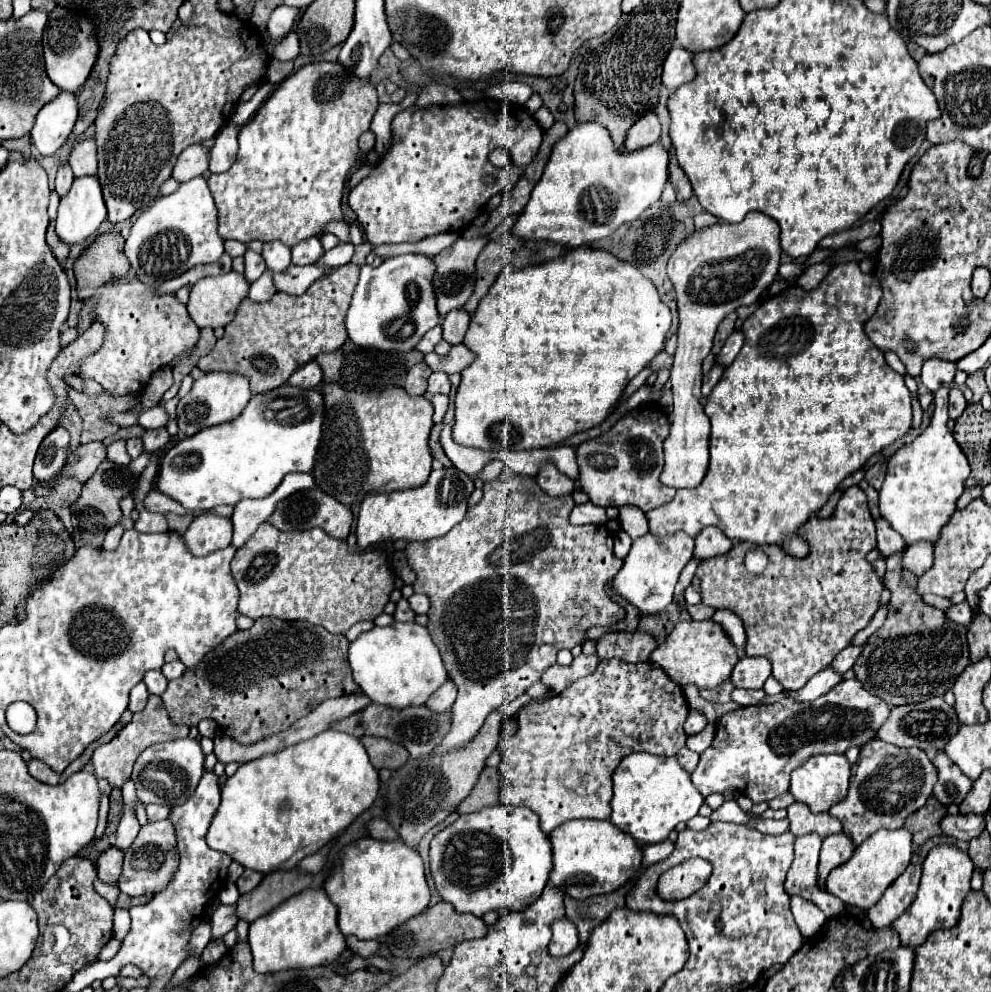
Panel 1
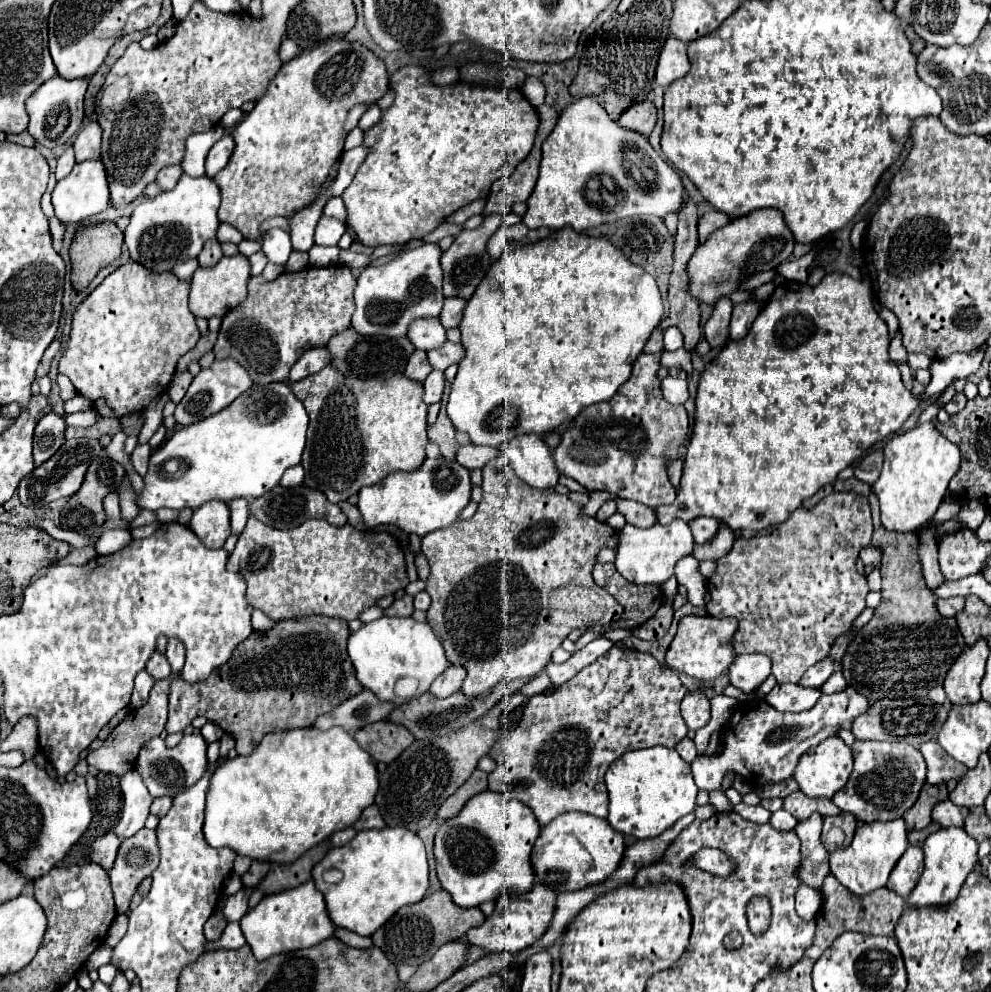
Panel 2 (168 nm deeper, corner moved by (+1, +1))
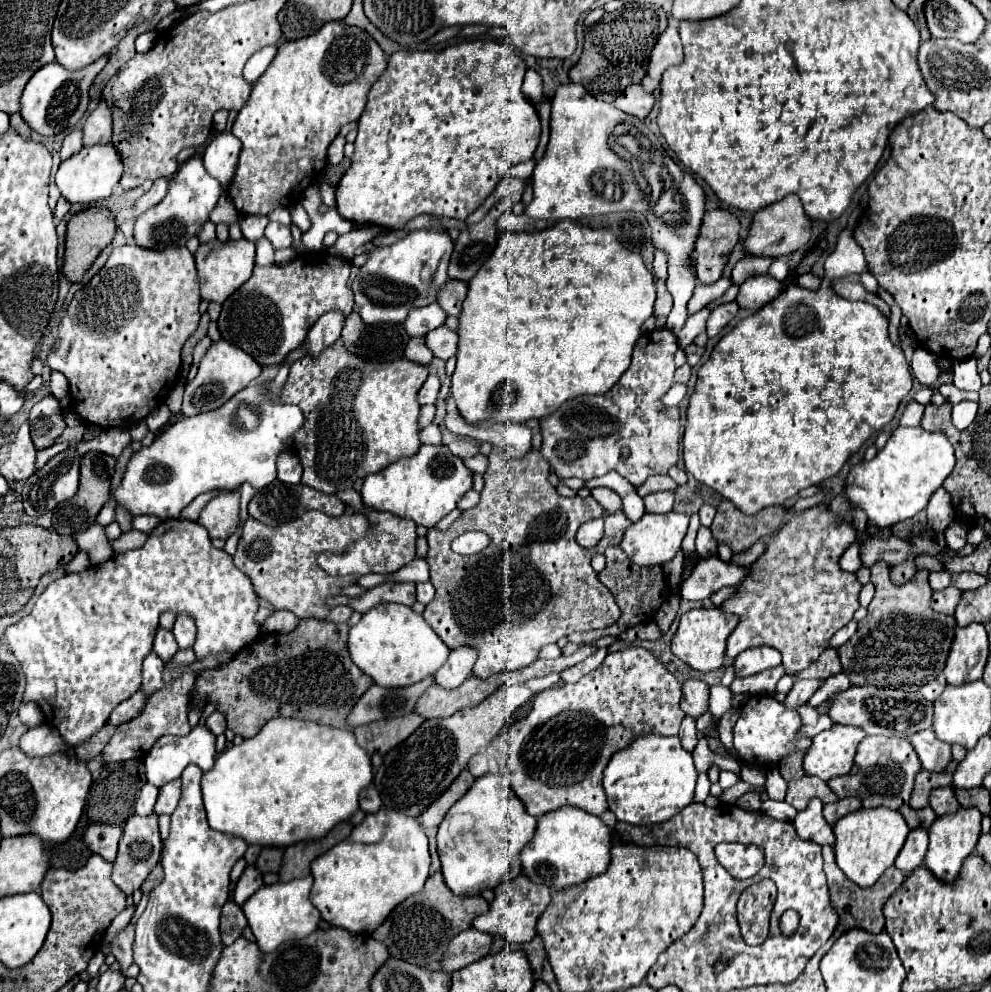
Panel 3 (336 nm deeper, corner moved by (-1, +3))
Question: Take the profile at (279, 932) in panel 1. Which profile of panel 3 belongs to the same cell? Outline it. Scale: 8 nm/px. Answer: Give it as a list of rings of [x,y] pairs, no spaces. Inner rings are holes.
[[[312,876],[298,878],[286,884],[276,882],[272,886],[262,886],[256,894],[248,898],[248,902],[244,902],[242,906],[244,916],[262,952],[274,952],[276,946],[288,940],[310,936],[312,932],[318,930],[318,924],[322,918],[320,918],[320,912],[310,902],[310,888],[312,888]]]

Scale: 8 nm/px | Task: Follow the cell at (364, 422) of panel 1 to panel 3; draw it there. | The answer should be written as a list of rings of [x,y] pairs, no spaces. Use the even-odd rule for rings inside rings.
[[[342,340],[318,358],[304,356],[294,362],[280,400],[300,406],[306,416],[292,446],[304,466],[302,482],[324,494],[336,494],[396,460],[416,454],[422,446],[418,436],[420,404],[416,396],[426,376],[428,368],[410,360],[366,364],[352,356]]]

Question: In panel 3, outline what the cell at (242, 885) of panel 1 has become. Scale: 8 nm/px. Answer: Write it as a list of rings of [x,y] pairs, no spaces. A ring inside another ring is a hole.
[[[262,848],[260,856],[256,860],[256,868],[260,868],[262,874],[278,872],[280,860],[282,860],[282,848]]]

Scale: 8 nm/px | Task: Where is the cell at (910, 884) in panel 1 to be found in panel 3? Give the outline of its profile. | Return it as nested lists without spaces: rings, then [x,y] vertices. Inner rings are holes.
[[[916,828],[908,834],[904,848],[900,850],[900,856],[896,858],[896,868],[904,872],[904,876],[910,876],[916,868],[924,864],[924,856],[928,850],[928,830],[926,828]]]

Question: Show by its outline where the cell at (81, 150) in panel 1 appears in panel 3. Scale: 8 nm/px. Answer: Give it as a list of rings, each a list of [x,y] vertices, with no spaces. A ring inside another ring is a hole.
[[[100,102],[98,108],[84,122],[84,146],[108,144],[112,136],[112,116],[106,102]]]

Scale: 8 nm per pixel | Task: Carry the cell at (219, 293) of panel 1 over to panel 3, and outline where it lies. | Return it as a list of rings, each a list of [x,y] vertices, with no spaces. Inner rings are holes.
[[[242,238],[238,242],[214,240],[210,244],[200,244],[194,258],[196,258],[196,268],[198,268],[198,278],[200,278],[200,298],[206,302],[222,304],[236,288],[240,288],[252,276],[254,244],[246,238]]]

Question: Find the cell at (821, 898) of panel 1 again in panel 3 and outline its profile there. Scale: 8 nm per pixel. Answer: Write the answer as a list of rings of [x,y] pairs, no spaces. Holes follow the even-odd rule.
[[[812,798],[808,808],[798,812],[798,816],[792,824],[796,826],[796,832],[800,838],[812,840],[820,846],[824,846],[824,844],[834,846],[834,832],[822,816],[822,802],[818,798]]]

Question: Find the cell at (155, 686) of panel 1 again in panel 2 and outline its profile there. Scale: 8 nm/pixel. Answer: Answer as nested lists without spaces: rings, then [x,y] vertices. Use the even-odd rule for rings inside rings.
[[[154,652],[146,664],[146,670],[156,678],[156,680],[162,680],[162,678],[168,678],[172,674],[172,668],[168,664],[168,658],[162,654],[162,652]]]

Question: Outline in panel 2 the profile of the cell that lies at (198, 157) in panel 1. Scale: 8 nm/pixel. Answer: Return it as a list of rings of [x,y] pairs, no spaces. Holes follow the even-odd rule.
[[[170,166],[170,168],[162,168],[154,182],[160,186],[162,192],[166,192],[166,190],[172,190],[176,186],[180,176],[182,176],[182,168],[180,166]]]

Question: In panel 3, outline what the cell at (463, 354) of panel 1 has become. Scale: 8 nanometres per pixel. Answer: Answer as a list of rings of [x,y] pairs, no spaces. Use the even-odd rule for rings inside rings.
[[[446,326],[428,332],[426,344],[434,352],[434,356],[442,358],[442,360],[448,360],[458,354],[458,334],[448,330]]]

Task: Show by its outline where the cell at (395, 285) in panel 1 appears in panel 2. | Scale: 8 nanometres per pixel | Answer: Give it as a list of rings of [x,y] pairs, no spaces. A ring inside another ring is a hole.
[[[420,244],[418,248],[402,250],[400,256],[382,266],[364,268],[354,288],[354,330],[358,330],[358,334],[398,338],[406,336],[406,330],[414,318],[438,318],[444,302],[440,256],[442,250],[438,244]]]

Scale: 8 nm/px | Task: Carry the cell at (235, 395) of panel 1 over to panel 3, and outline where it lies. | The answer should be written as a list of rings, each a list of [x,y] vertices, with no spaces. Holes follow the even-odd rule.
[[[220,340],[220,342],[212,344],[210,350],[206,352],[206,356],[202,358],[200,366],[198,366],[196,378],[186,386],[184,402],[182,402],[182,414],[184,416],[196,416],[196,414],[220,408],[236,392],[240,392],[252,380],[256,380],[260,376],[260,372],[262,372],[260,364],[256,364],[252,360],[252,356],[248,356],[244,350],[228,344],[226,340]]]

